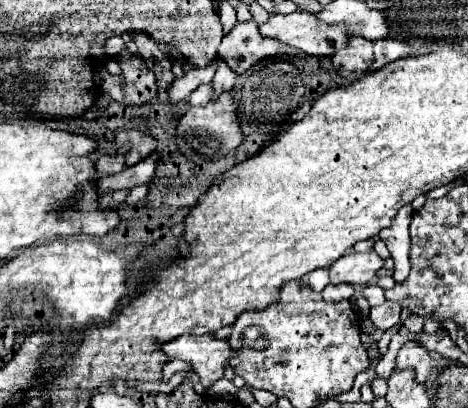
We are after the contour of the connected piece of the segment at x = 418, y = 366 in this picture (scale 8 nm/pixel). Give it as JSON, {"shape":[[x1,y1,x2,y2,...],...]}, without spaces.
{"shape":[[407,342,399,354,397,354,397,362,395,368,405,368,405,366,413,366,417,380,425,382,433,370,433,360,427,352,427,348,419,346,417,342]]}

